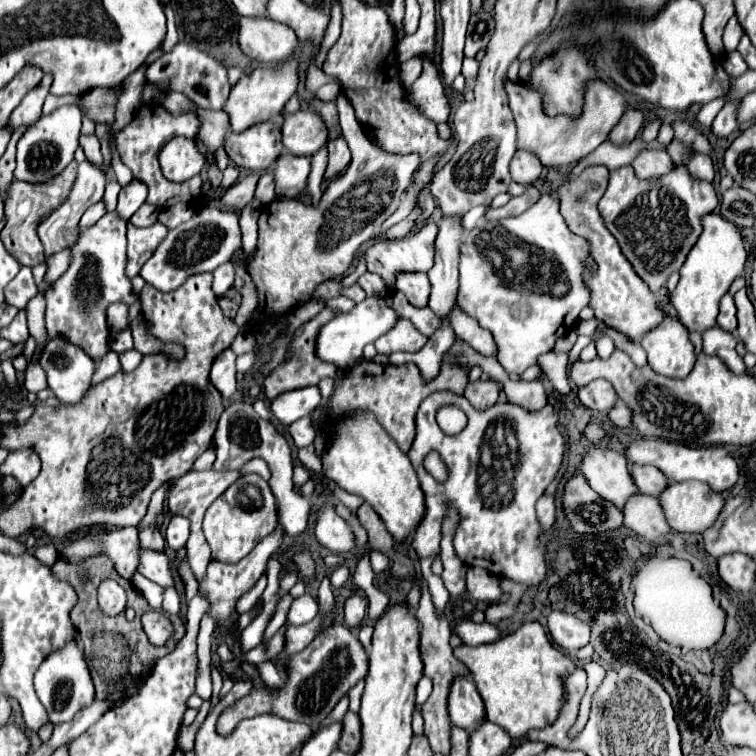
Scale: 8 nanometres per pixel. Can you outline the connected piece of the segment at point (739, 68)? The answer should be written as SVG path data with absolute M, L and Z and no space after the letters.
M738 51L726 55L726 59L722 61L722 67L724 67L724 71L726 71L728 75L732 75L732 77L738 77L738 75L742 75L742 73L748 69Z

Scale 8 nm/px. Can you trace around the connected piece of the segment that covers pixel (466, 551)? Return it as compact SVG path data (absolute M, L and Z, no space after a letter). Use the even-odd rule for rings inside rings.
M440 391L424 399L416 413L416 439L408 451L426 497L424 523L420 523L412 539L412 547L416 549L416 553L420 557L440 553L438 549L442 541L442 521L446 517L446 509L456 507L460 519L454 533L454 549L468 567L482 567L486 571L492 571L494 575L504 575L528 583L530 587L540 585L546 577L546 533L542 539L542 529L536 521L534 505L542 497L544 489L552 483L562 463L566 439L560 435L556 419L558 411L550 403L542 411L530 413L506 401L498 401L488 411L476 411L464 399L464 395L452 395L448 391ZM446 405L462 409L468 417L466 429L458 435L442 433L434 419L434 407ZM500 425L508 425L514 441L518 443L518 463L512 463L510 459L512 453L508 437L498 443L490 441L492 431ZM432 449L440 453L450 469L450 477L446 483L438 483L422 467L424 457ZM518 533L524 533L524 539L518 539Z

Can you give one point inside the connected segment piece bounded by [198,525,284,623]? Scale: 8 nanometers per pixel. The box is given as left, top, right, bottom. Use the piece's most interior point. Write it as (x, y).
(223, 585)

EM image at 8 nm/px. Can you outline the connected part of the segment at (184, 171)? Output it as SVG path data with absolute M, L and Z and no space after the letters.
M174 137L166 143L160 153L160 167L166 179L182 183L194 175L198 175L204 167L206 159L198 149L196 139Z

